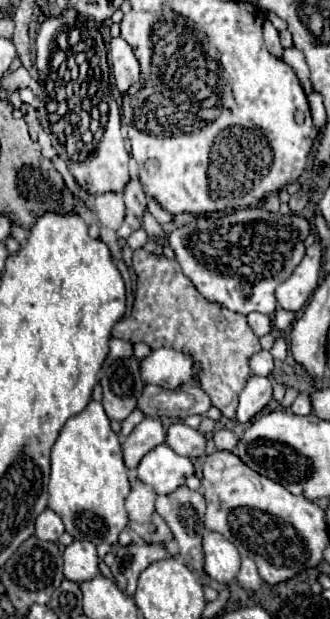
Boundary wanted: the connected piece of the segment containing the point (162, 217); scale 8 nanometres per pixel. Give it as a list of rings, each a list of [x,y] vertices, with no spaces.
[[[151,198],[151,202],[149,202],[149,206],[147,206],[147,208],[149,208],[149,212],[153,214],[153,218],[155,218],[159,224],[165,224],[165,222],[169,222],[169,220],[171,220],[171,214],[169,214],[169,212],[165,212],[165,210],[157,204],[157,200],[153,200],[153,198]]]

